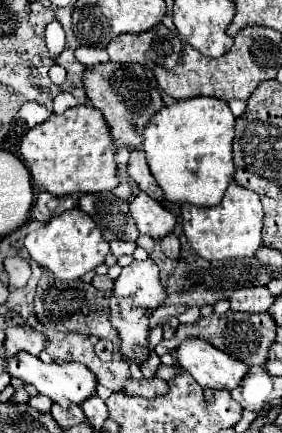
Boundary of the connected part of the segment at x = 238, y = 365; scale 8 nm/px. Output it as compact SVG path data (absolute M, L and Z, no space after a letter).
M185 339L177 353L179 365L193 375L203 389L235 389L247 373L247 365L231 355L211 349L203 339Z

